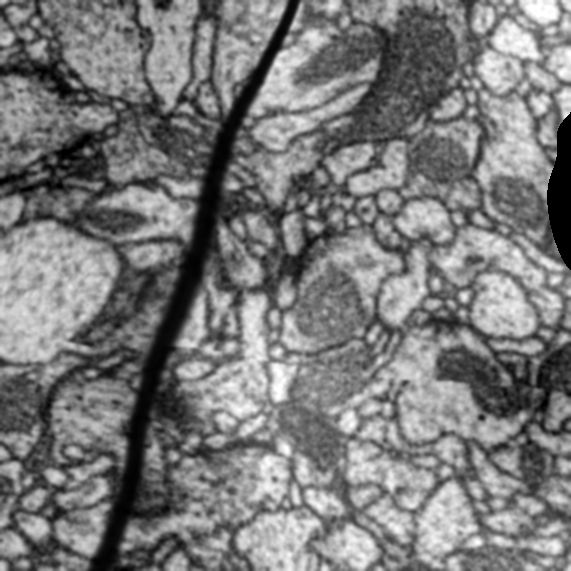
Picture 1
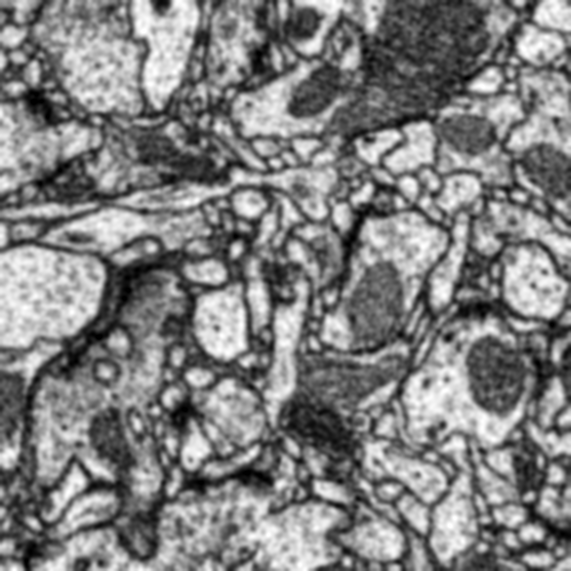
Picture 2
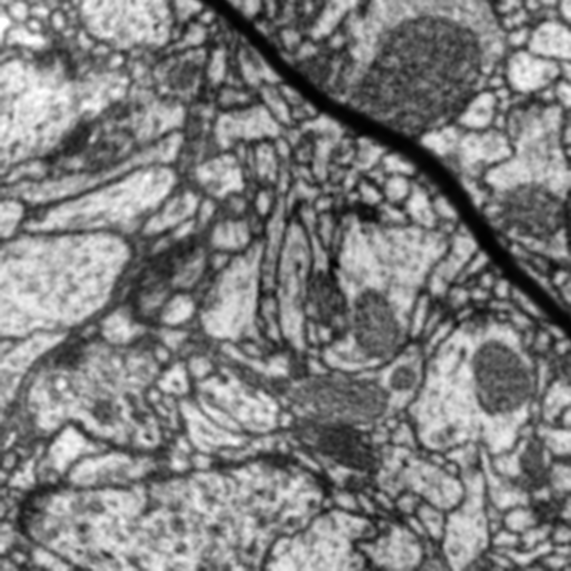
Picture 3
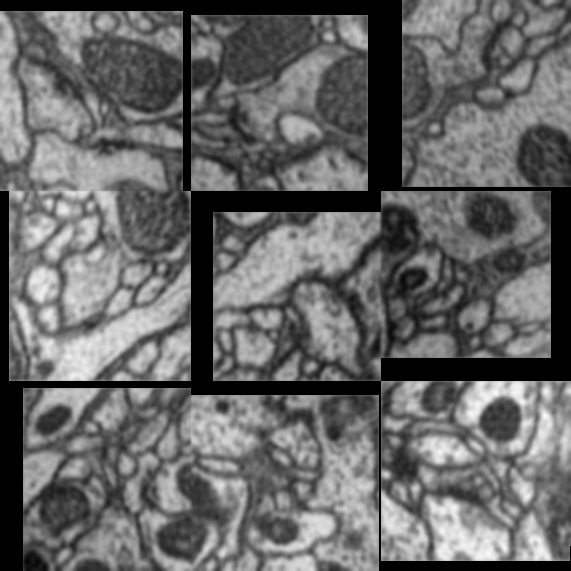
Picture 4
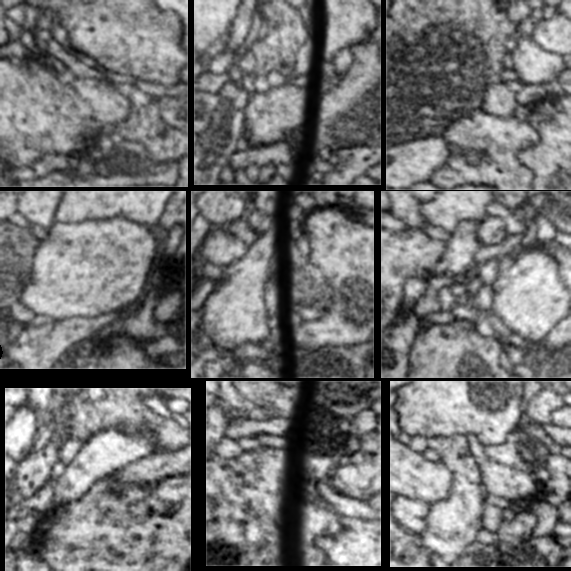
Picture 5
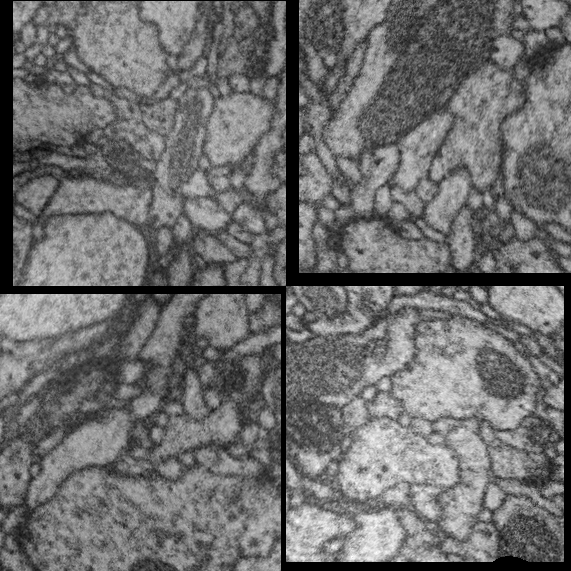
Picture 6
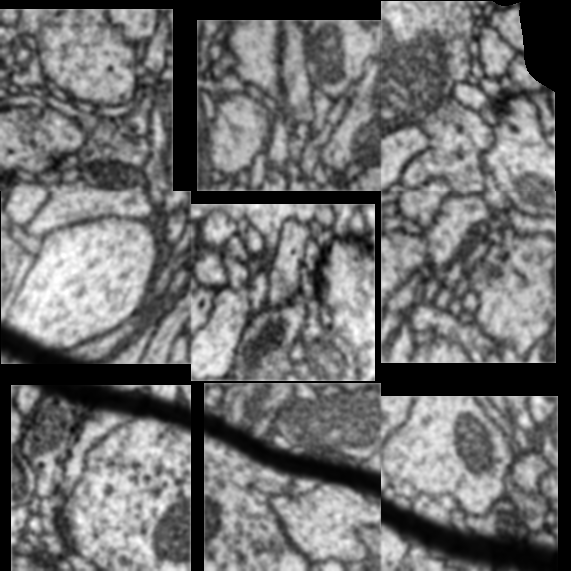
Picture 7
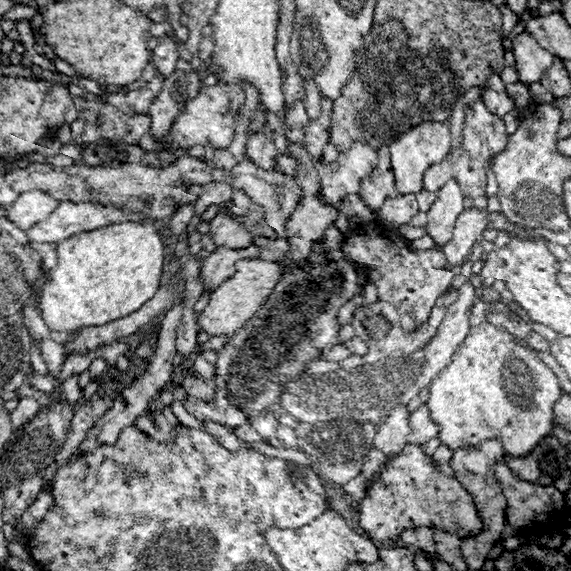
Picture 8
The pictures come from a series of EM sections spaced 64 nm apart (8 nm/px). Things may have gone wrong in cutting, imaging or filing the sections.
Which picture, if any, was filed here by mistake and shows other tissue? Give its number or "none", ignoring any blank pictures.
4

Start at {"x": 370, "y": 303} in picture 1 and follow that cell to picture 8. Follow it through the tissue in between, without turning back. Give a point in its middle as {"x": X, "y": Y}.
{"x": 408, "y": 273}

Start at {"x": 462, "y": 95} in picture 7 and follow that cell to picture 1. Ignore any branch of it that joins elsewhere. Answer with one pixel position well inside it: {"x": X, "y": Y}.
{"x": 451, "y": 106}

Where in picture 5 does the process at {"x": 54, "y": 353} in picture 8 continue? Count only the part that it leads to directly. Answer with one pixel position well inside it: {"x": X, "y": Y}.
{"x": 23, "y": 314}

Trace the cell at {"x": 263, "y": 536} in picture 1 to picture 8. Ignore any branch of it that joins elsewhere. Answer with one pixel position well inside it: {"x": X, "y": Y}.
{"x": 316, "y": 557}

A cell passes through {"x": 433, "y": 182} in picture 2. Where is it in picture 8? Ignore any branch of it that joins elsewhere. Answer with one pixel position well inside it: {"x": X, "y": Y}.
{"x": 426, "y": 199}

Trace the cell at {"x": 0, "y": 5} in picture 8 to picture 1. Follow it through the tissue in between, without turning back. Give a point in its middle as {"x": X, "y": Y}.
{"x": 94, "y": 10}

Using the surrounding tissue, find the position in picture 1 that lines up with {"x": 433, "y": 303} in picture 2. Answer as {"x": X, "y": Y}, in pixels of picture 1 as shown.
{"x": 400, "y": 306}

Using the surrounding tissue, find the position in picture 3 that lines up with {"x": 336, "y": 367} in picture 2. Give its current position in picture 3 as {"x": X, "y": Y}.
{"x": 348, "y": 389}

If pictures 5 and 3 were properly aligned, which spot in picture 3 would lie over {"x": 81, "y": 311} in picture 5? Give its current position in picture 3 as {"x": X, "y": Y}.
{"x": 43, "y": 326}

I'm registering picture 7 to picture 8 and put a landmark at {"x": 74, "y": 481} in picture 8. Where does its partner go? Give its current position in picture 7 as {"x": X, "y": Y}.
{"x": 96, "y": 453}

